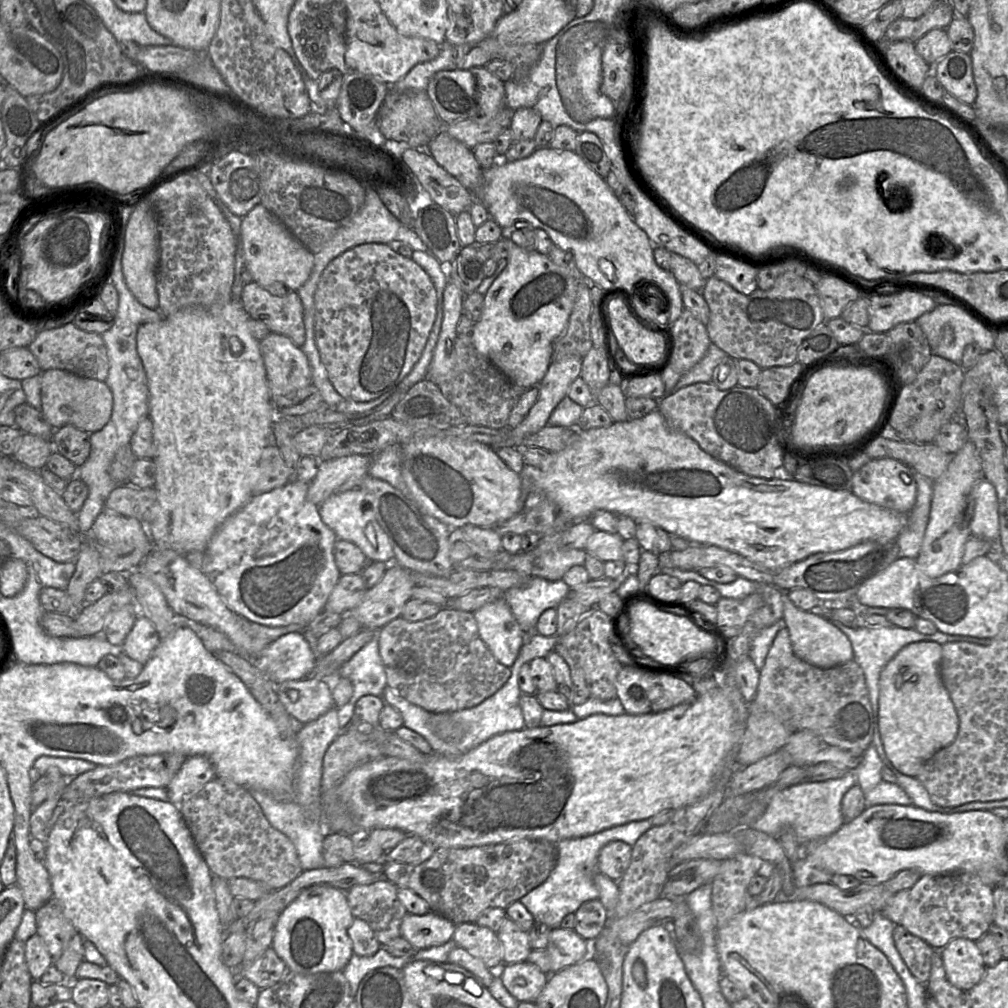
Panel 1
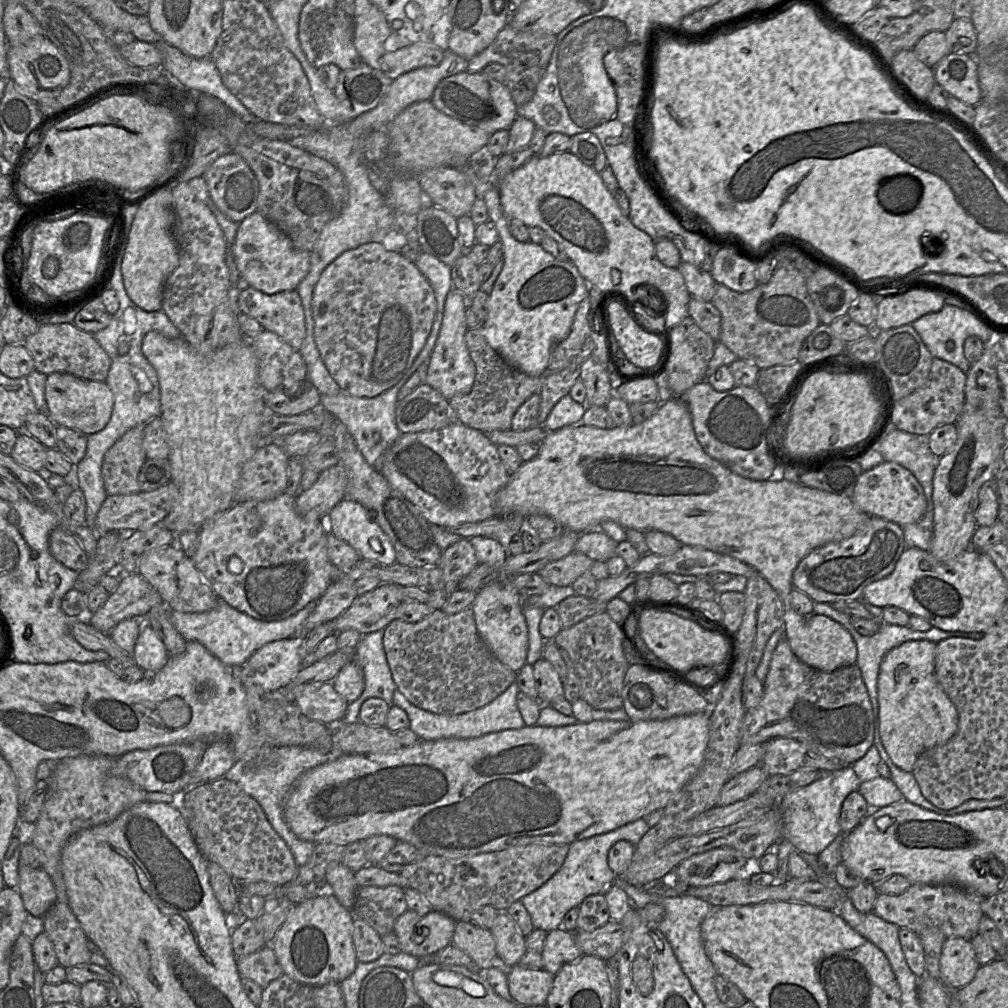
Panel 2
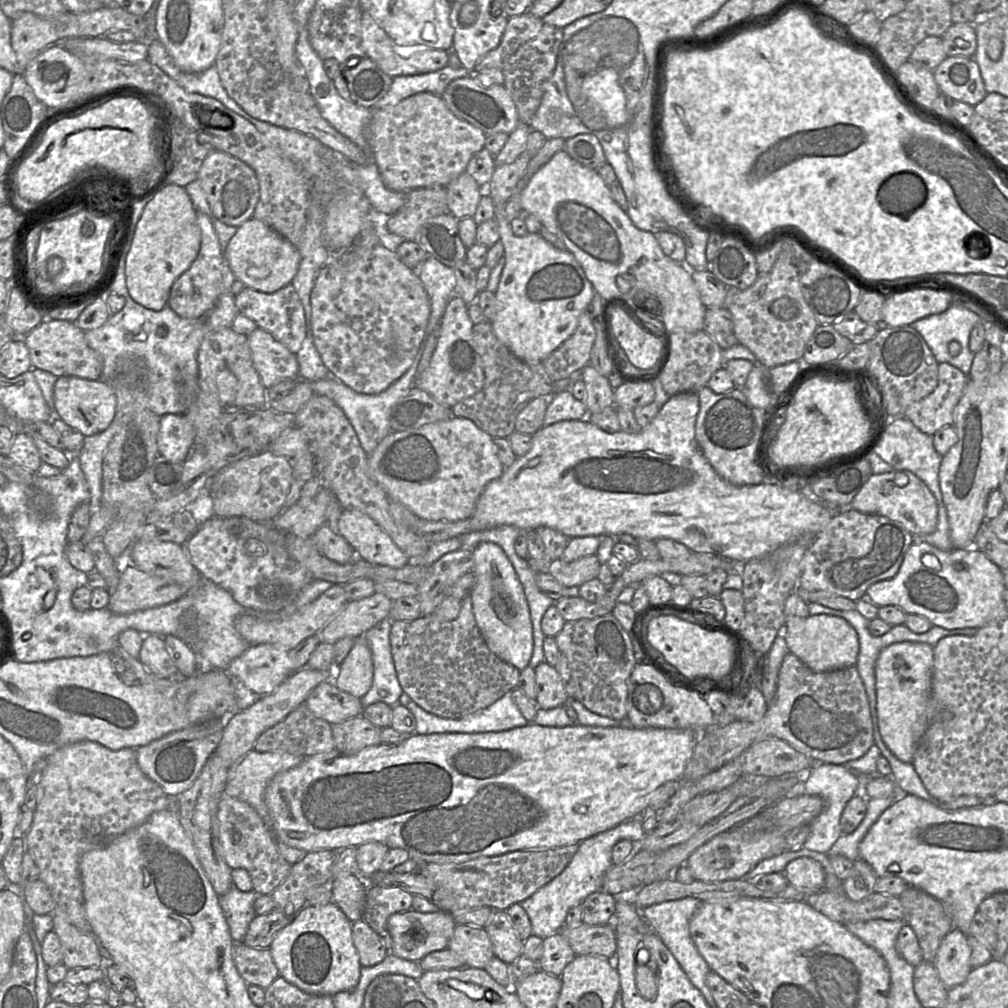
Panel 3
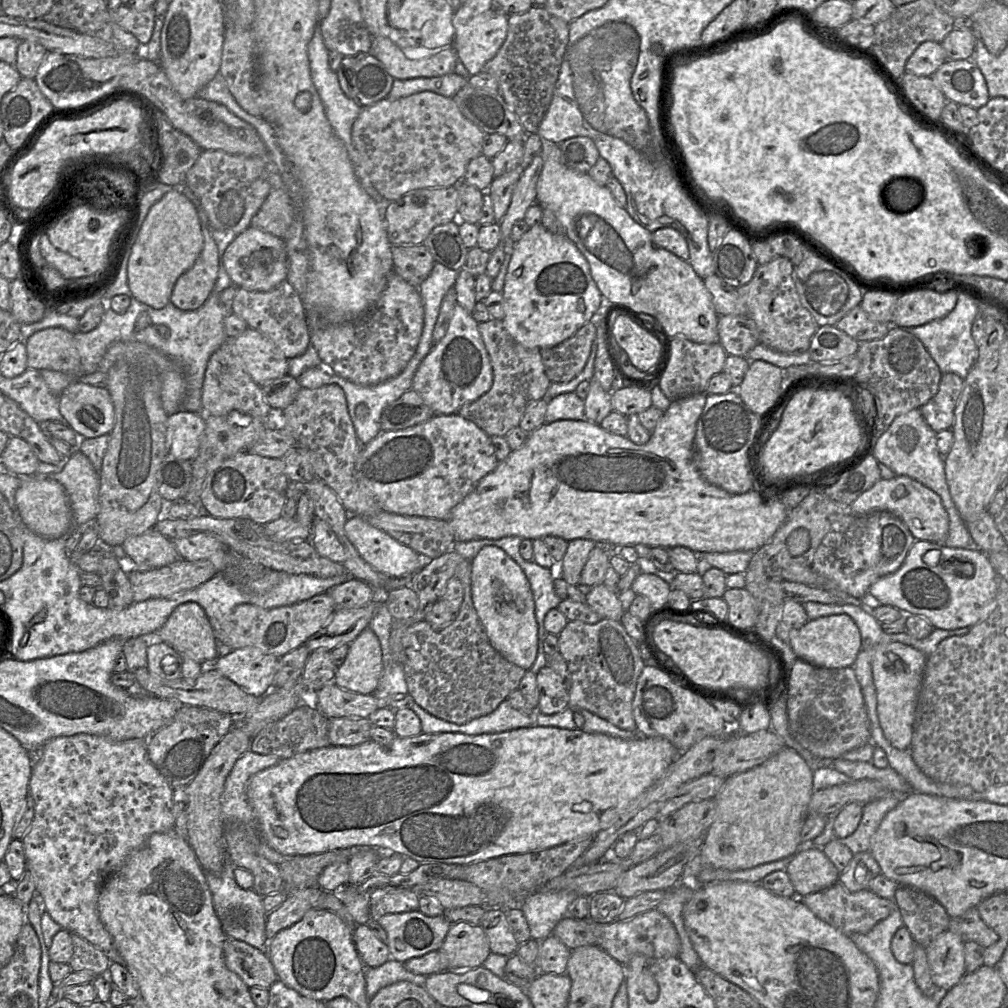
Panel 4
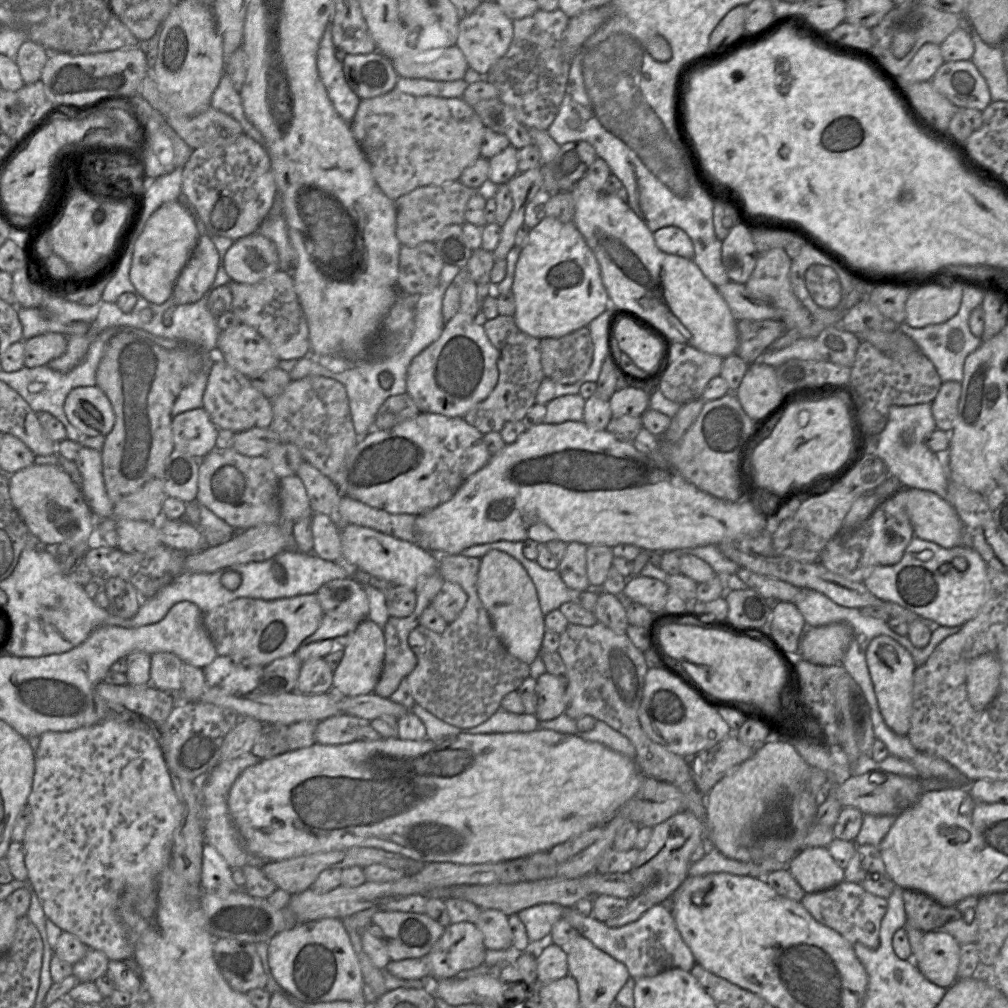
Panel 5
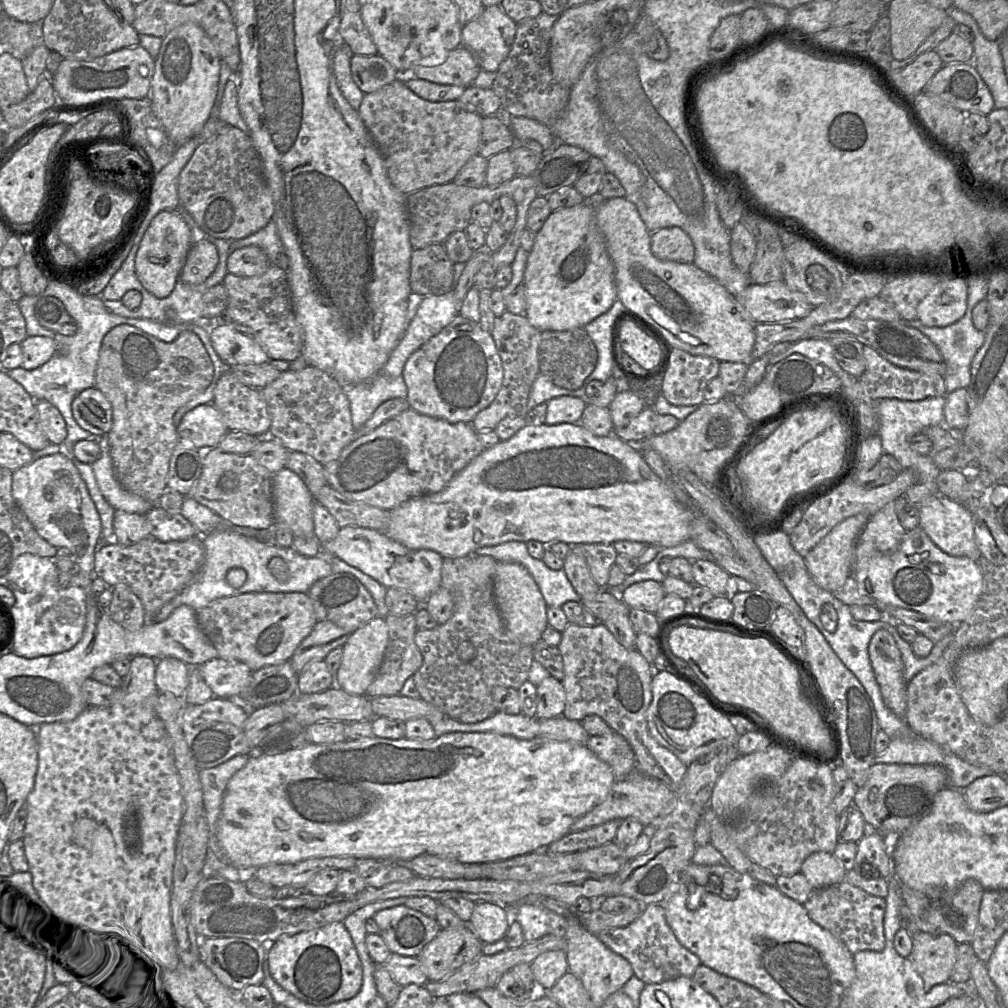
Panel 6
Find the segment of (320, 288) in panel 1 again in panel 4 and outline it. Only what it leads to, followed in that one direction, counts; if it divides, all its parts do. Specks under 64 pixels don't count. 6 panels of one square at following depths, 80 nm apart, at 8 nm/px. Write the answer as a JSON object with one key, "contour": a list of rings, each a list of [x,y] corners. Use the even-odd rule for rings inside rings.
{"contour":[[[392,272],[379,299],[354,320],[332,324],[309,314],[310,343],[322,365],[355,384],[372,386],[401,373],[415,354],[424,324],[418,287]]]}

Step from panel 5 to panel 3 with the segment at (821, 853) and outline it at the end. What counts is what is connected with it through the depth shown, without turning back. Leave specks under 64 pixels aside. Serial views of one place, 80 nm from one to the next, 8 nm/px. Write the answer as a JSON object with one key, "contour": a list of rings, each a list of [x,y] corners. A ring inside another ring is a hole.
{"contour":[[[810,857],[790,861],[783,871],[788,883],[801,892],[812,894],[824,889],[825,874],[822,865]]]}

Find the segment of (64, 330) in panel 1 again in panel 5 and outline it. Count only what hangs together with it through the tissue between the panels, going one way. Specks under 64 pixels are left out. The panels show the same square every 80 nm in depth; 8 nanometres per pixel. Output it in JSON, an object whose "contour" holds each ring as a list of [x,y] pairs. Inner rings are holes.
{"contour":[[[48,332],[34,336],[24,342],[24,366],[34,368],[47,365],[62,356],[68,343],[68,337],[62,333]]]}

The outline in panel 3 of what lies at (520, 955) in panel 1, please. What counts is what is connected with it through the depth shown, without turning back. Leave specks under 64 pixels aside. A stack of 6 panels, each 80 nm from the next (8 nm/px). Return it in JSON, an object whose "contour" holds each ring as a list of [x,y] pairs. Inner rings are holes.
{"contour":[[[493,910],[484,929],[492,941],[494,955],[506,964],[511,964],[522,954],[524,941],[506,911]]]}

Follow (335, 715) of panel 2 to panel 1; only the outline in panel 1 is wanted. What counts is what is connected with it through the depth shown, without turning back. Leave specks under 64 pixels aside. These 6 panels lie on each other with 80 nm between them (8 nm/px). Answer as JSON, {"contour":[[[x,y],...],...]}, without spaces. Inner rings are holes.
{"contour":[[[317,678],[285,681],[276,684],[276,690],[286,710],[303,724],[334,708],[329,685]]]}

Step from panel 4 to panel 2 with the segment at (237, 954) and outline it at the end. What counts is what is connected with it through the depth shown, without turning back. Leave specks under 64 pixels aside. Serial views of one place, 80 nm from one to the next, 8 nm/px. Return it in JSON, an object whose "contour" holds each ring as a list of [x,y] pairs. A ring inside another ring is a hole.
{"contour":[[[265,945],[254,953],[236,958],[236,966],[242,979],[251,980],[261,988],[265,988],[283,974],[271,945]]]}

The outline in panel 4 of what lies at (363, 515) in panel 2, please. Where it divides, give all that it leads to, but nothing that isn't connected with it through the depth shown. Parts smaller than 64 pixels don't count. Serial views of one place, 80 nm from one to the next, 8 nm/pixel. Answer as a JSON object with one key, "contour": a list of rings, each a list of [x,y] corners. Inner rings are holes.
{"contour":[[[348,515],[345,532],[360,557],[377,571],[390,577],[411,577],[425,565],[425,559],[410,547],[398,542],[384,531],[372,526],[359,515]]]}

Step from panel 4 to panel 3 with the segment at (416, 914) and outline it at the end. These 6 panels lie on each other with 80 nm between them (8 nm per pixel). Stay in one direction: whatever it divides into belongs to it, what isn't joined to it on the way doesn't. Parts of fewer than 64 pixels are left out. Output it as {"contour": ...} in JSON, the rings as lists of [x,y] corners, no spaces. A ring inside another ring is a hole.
{"contour":[[[408,910],[394,913],[387,920],[387,931],[393,941],[389,953],[405,960],[418,962],[431,952],[447,948],[456,925],[453,916],[445,911],[422,913]]]}

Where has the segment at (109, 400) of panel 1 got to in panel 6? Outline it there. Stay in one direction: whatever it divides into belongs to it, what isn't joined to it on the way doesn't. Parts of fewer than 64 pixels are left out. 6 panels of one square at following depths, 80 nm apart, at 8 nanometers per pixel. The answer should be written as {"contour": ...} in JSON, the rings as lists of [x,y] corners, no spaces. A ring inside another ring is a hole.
{"contour":[[[95,386],[80,392],[71,404],[73,417],[84,430],[106,436],[113,425],[113,410],[104,394]]]}

